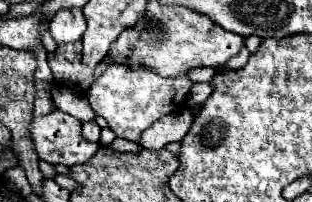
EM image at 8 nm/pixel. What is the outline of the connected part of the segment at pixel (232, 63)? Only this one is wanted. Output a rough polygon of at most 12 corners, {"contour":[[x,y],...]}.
{"contour":[[244,45],[226,67],[240,69],[247,63],[250,52]]}

